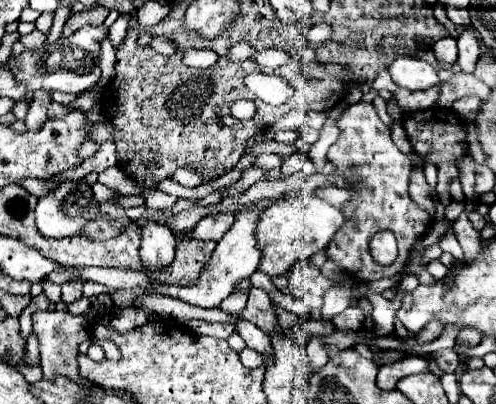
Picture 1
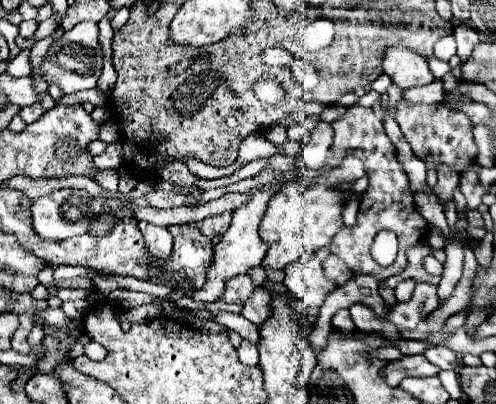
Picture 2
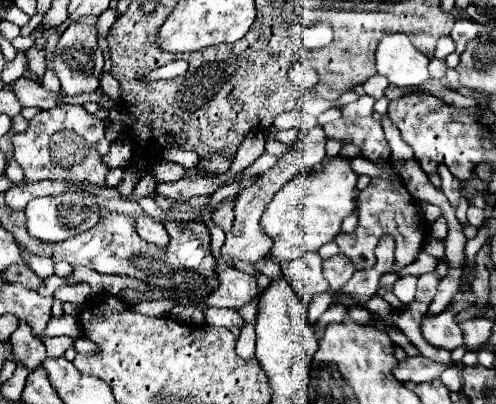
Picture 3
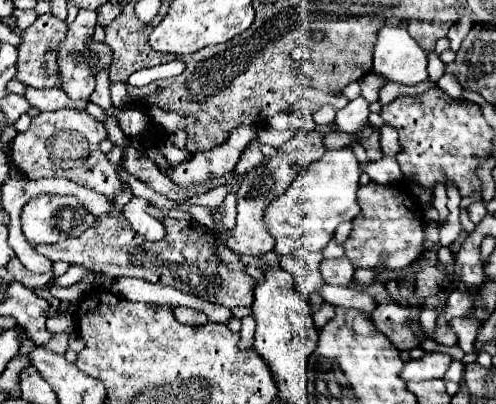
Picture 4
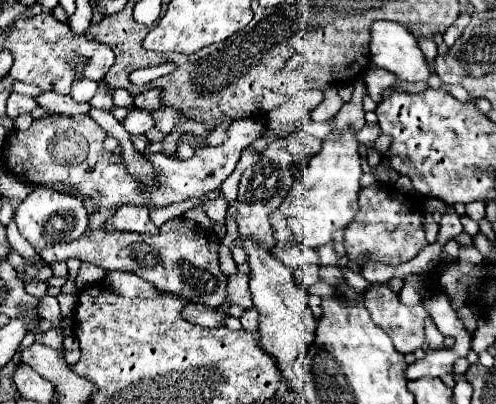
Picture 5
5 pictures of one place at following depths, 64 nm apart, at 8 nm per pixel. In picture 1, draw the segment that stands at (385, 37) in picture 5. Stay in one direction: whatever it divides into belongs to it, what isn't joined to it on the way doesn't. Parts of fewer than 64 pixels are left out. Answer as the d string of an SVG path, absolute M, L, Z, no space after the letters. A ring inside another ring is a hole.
M396 56L388 72L396 86L412 90L412 92L432 88L440 82L436 70L430 64L416 60L414 56Z

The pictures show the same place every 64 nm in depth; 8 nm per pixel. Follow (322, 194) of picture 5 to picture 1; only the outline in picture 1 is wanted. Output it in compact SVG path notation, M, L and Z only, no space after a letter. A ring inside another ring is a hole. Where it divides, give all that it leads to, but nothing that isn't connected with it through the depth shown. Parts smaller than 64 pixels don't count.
M300 192L286 194L282 202L262 212L260 222L256 226L256 234L254 234L256 246L262 252L258 270L268 276L286 274L294 262L308 260L312 254L324 250L342 222L344 222L342 212L338 208L332 208L318 196L300 194Z

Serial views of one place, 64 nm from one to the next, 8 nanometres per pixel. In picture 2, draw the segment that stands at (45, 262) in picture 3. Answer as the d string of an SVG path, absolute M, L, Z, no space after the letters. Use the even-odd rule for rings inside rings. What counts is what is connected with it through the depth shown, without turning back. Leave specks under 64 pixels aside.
M46 266L40 274L38 274L38 282L50 292L50 296L56 296L56 292L58 292L58 286L56 286L56 282L54 282L54 278L52 278L52 268L50 266Z

